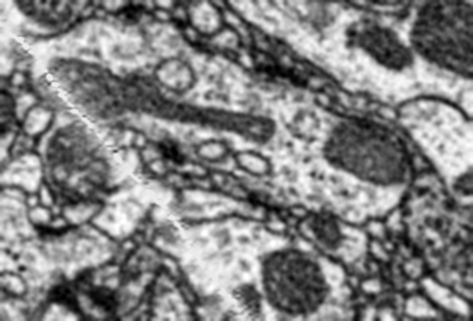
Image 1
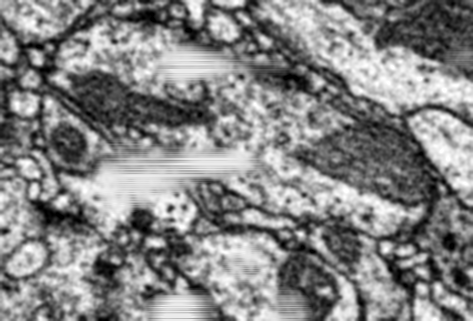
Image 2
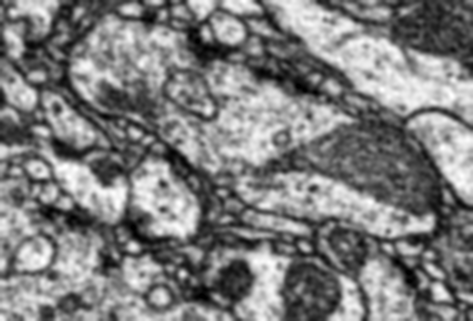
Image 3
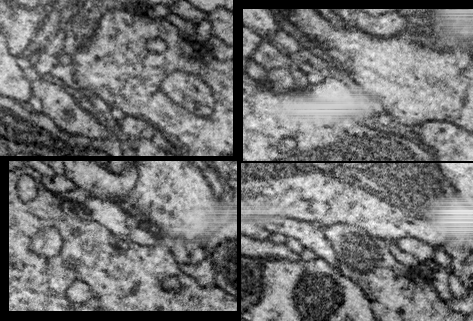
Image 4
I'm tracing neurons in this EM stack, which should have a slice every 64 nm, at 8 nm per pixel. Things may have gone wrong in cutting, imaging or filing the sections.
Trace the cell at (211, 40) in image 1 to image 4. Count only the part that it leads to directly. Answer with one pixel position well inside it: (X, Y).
(268, 56)

